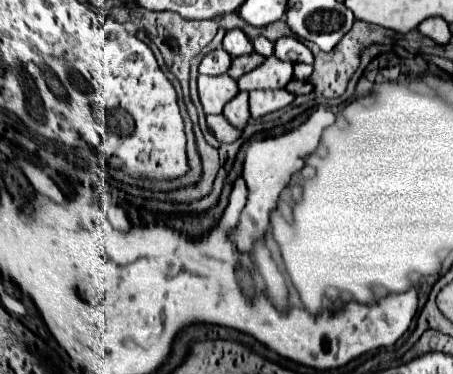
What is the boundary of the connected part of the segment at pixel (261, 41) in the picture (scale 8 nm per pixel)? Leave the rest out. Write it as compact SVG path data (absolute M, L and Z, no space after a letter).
M256 37L256 39L252 39L252 45L254 45L254 51L260 53L260 55L264 55L264 57L270 57L270 55L274 53L274 43L268 41L266 37Z

